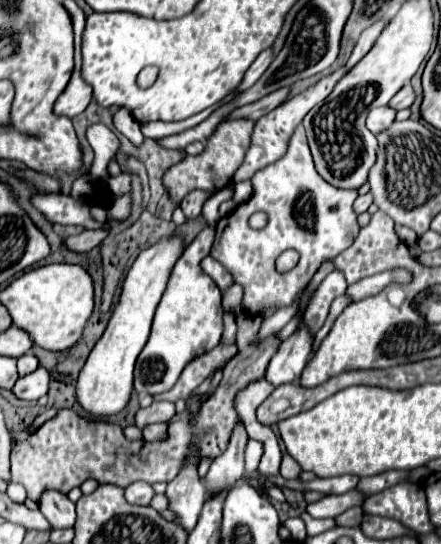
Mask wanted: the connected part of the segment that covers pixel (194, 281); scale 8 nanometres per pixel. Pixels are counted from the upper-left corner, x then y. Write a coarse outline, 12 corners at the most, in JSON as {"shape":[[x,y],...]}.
{"shape":[[206,227],[174,265],[134,369],[168,391],[222,337],[222,293],[200,269]]}

